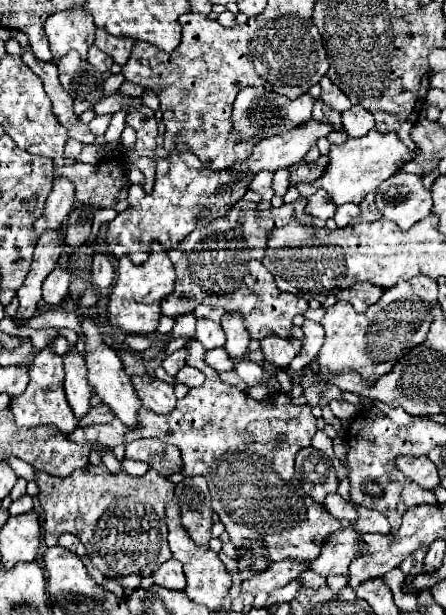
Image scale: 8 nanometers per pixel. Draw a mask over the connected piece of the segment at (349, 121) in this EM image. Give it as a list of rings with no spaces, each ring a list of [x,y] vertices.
[[[353,106],[353,108],[345,110],[341,114],[341,118],[343,118],[343,128],[349,138],[361,138],[375,126],[373,114],[361,106]]]

